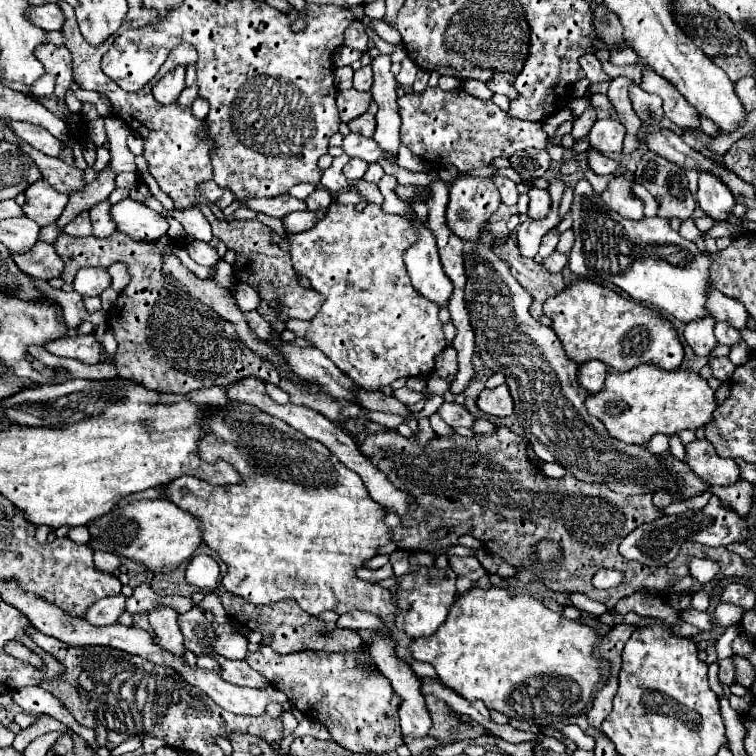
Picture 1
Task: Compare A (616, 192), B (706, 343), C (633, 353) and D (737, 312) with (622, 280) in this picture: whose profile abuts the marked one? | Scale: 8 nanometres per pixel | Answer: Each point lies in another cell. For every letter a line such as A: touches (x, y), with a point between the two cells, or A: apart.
A: touches (617, 212)
B: touches (698, 319)
C: touches (648, 305)
D: touches (707, 301)

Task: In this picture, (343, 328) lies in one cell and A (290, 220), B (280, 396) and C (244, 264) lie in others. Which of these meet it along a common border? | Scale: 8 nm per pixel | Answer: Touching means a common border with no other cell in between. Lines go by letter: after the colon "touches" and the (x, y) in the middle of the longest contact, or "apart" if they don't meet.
A: touches (308, 229)
B: apart
C: touches (316, 312)

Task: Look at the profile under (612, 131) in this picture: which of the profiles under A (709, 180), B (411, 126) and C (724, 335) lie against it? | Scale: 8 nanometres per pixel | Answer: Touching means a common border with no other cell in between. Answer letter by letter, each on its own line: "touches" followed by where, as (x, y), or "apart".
A: apart
B: apart
C: apart

